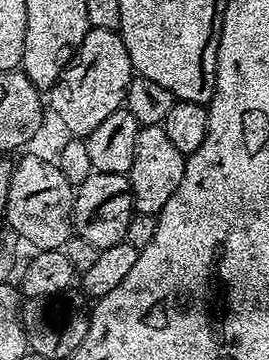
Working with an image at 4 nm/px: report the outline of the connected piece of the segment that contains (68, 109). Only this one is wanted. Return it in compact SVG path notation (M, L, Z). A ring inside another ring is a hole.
M90 28L69 67L48 90L48 109L60 115L73 136L88 136L103 124L103 120L107 120L107 116L111 116L111 112L125 106L125 93L134 76L131 56L127 56L120 33L107 28Z

